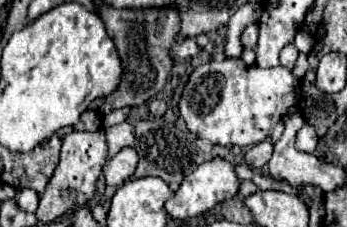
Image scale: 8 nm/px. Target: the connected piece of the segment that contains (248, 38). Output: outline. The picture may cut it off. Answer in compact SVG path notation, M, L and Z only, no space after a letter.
M251 23L241 33L241 45L245 49L255 49L257 47L257 37L259 37L259 27L255 23Z

